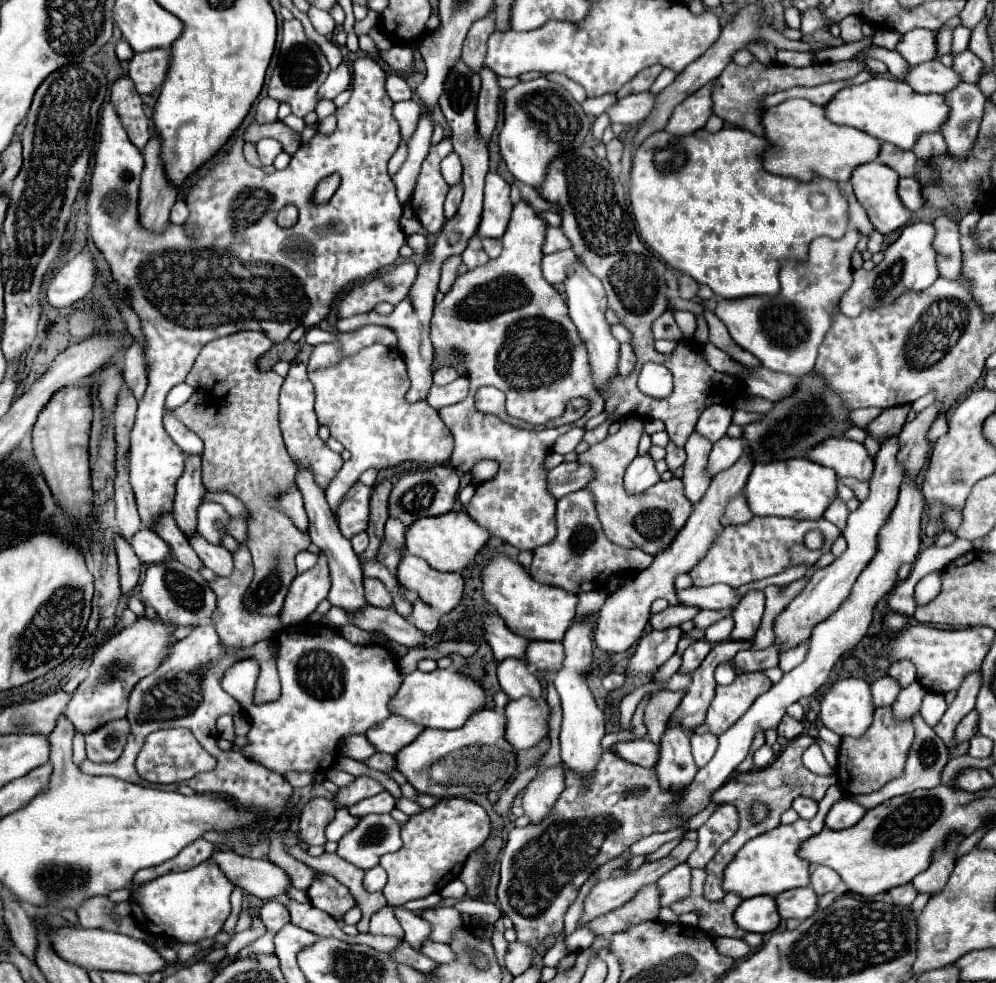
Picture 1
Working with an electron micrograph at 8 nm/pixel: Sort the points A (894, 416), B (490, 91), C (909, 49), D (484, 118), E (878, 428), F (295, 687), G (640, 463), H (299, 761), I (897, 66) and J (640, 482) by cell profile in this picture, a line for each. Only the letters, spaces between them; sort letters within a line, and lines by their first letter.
A E
B D
C
F H
G J
I

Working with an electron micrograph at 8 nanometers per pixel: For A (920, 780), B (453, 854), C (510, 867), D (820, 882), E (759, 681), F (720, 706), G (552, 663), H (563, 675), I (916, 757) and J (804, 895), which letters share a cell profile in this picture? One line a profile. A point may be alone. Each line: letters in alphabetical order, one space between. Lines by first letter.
A I
B
C
D
E F
G
H
J

